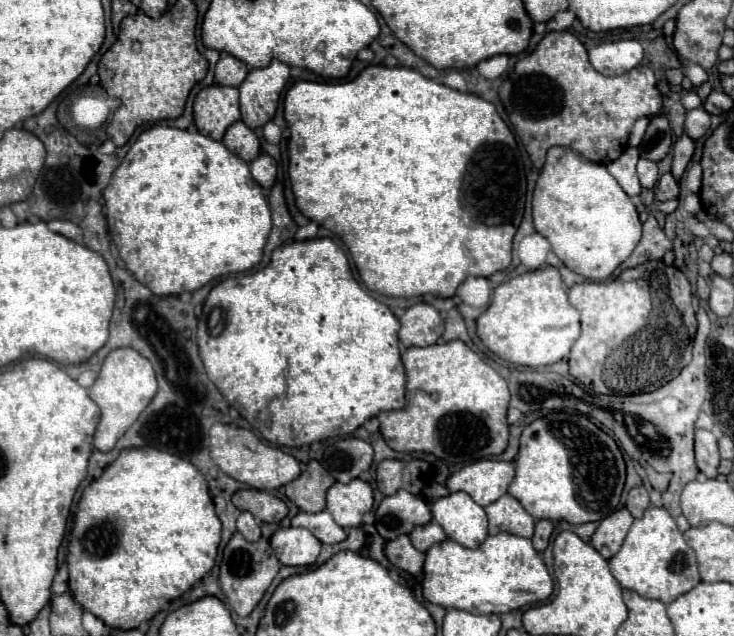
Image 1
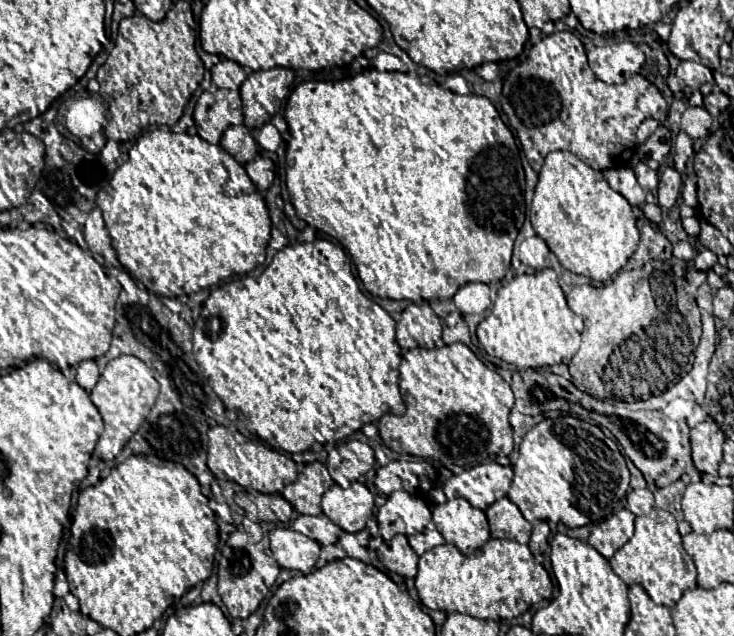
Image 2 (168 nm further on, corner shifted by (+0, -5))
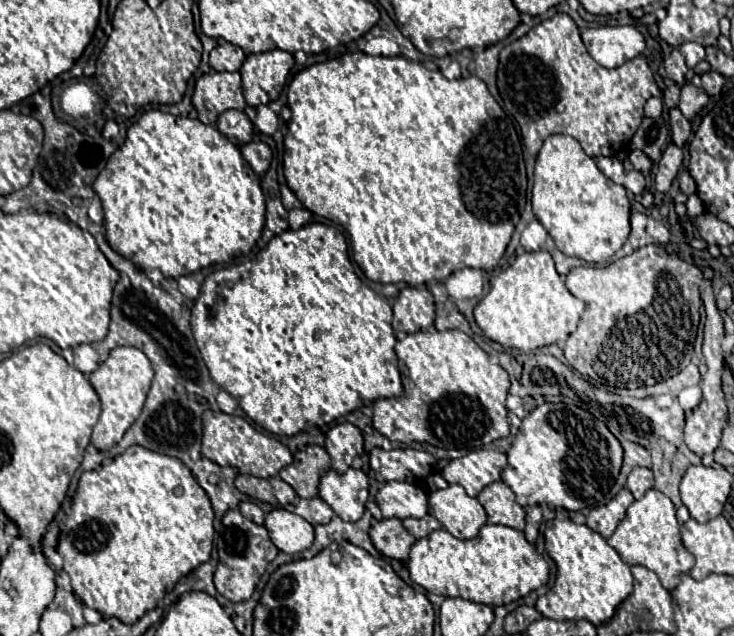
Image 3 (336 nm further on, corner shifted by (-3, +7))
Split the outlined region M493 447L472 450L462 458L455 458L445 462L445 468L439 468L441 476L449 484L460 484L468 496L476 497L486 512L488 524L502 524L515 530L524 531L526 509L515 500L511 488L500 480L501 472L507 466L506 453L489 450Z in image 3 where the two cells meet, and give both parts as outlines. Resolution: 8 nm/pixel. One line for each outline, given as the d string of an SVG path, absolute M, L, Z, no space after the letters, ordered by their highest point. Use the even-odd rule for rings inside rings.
M492 448L472 450L462 458L445 462L447 466L438 471L446 482L460 484L468 496L476 497L483 488L499 481L507 466L506 453L489 450Z
M502 480L489 484L476 496L486 512L488 524L502 524L524 531L526 509L515 500L515 494Z

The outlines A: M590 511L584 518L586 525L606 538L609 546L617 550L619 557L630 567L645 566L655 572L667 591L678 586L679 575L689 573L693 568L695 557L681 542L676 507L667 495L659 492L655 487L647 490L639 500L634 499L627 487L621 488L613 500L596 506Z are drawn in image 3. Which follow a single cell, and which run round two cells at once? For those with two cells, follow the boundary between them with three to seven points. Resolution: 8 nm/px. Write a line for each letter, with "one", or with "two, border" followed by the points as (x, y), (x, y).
A: two, border (634, 499), (626, 508), (624, 516), (607, 539)

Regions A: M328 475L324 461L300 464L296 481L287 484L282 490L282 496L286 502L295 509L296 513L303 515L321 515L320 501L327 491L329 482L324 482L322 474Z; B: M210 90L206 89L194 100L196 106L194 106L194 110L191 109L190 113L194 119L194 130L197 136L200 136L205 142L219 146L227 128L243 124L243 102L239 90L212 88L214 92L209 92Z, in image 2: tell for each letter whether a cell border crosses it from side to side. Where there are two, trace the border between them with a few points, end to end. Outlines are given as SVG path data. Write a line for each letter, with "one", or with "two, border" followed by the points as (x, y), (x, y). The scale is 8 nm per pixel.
A: one
B: one

